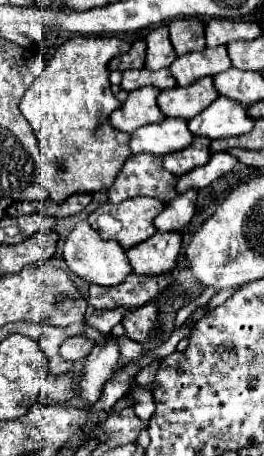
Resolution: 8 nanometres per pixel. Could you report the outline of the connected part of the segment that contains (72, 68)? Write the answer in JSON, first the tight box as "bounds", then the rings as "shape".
{"bounds":[21,39,131,203],"shape":[[[71,39],[63,43],[57,53],[47,63],[41,77],[29,87],[29,91],[21,99],[21,113],[33,125],[37,143],[41,147],[43,161],[39,164],[39,184],[43,185],[49,197],[55,203],[61,203],[69,195],[75,193],[95,193],[101,189],[109,189],[115,181],[119,169],[123,167],[125,159],[131,155],[129,151],[129,133],[119,133],[111,129],[109,115],[121,105],[115,95],[111,93],[109,85],[109,61],[121,53],[127,53],[131,47],[125,39]]]}

